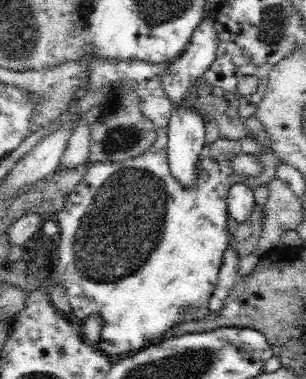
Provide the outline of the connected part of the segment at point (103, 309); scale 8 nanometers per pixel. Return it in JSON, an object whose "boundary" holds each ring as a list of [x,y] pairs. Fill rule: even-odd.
{"boundary":[[[88,45],[88,47],[89,47],[89,49],[87,51],[87,58],[89,61],[90,76],[89,76],[88,85],[85,88],[85,91],[89,90],[92,92],[93,90],[95,91],[98,88],[108,89],[108,87],[109,87],[111,89],[111,92],[108,95],[110,95],[112,93],[112,91],[118,92],[120,90],[122,82],[124,82],[124,84],[134,84],[134,86],[136,86],[136,92],[138,92],[137,96],[139,97],[139,101],[140,101],[140,112],[142,112],[142,114],[144,114],[144,116],[146,116],[146,118],[148,118],[152,122],[154,122],[154,126],[156,126],[156,131],[157,131],[157,139],[153,145],[151,145],[146,151],[144,151],[144,153],[141,153],[139,156],[134,156],[134,157],[131,157],[131,158],[128,158],[128,159],[125,159],[125,160],[122,160],[119,162],[115,162],[112,160],[106,160],[106,161],[88,162],[85,165],[85,172],[86,173],[84,175],[84,179],[82,179],[82,181],[79,183],[78,189],[76,189],[76,191],[72,191],[72,193],[70,193],[69,198],[66,200],[66,203],[63,203],[63,208],[59,212],[56,212],[56,221],[57,221],[57,224],[59,225],[58,232],[60,233],[60,243],[58,246],[58,258],[56,258],[56,261],[53,263],[53,273],[54,273],[54,277],[60,283],[60,285],[62,285],[62,287],[64,287],[64,289],[66,289],[66,295],[68,296],[70,305],[72,307],[71,311],[74,313],[74,315],[76,315],[76,317],[78,317],[81,321],[85,321],[86,319],[88,319],[87,317],[90,317],[91,315],[94,315],[94,314],[100,314],[100,316],[102,316],[102,318],[103,318],[103,331],[102,331],[102,333],[100,333],[100,341],[98,341],[98,344],[97,344],[97,347],[100,348],[100,350],[102,350],[102,352],[104,352],[108,356],[109,355],[122,355],[122,353],[135,354],[135,353],[138,353],[139,351],[142,351],[144,348],[147,348],[149,345],[151,346],[154,343],[158,343],[160,340],[169,336],[170,331],[171,331],[172,327],[174,327],[174,325],[180,325],[180,323],[186,323],[188,319],[191,319],[191,320],[202,319],[208,312],[211,311],[211,309],[209,308],[208,302],[210,301],[210,297],[212,297],[213,291],[214,291],[214,289],[216,289],[217,283],[219,282],[219,271],[220,271],[220,265],[222,265],[222,259],[224,259],[224,251],[226,251],[226,249],[228,249],[228,243],[230,243],[230,239],[233,239],[232,230],[228,231],[228,219],[230,218],[229,213],[228,213],[227,203],[226,203],[226,197],[228,197],[228,191],[236,183],[241,183],[241,182],[246,182],[246,181],[248,181],[248,187],[252,188],[252,190],[255,190],[255,188],[260,187],[260,186],[265,186],[265,185],[268,187],[268,183],[270,183],[270,181],[272,181],[272,179],[274,179],[274,177],[275,177],[275,172],[278,169],[278,164],[280,163],[280,159],[273,152],[273,150],[262,150],[262,148],[260,148],[260,142],[256,142],[256,140],[254,140],[254,138],[252,138],[252,136],[250,136],[250,135],[243,137],[243,138],[240,138],[240,139],[218,138],[216,141],[214,141],[212,143],[208,143],[208,145],[204,145],[204,147],[202,148],[202,151],[200,152],[200,155],[199,155],[200,175],[198,175],[198,183],[196,183],[196,187],[194,187],[194,189],[185,189],[172,176],[172,173],[170,172],[170,166],[168,166],[168,152],[166,152],[166,145],[167,145],[167,141],[168,141],[167,128],[168,128],[169,121],[170,121],[171,115],[172,115],[172,103],[171,103],[171,99],[169,98],[169,96],[163,91],[161,79],[159,78],[158,70],[156,69],[155,65],[148,64],[148,62],[144,62],[142,60],[117,60],[116,62],[102,62],[102,60],[100,60],[100,58],[98,58],[98,54],[96,54],[96,47],[94,47],[92,45]],[[242,154],[252,154],[252,155],[256,156],[256,158],[258,158],[258,162],[260,162],[260,164],[264,165],[262,167],[263,173],[260,175],[260,177],[258,177],[258,180],[253,180],[253,178],[246,178],[243,174],[236,174],[235,171],[229,167],[230,160],[233,157],[236,157],[236,155],[242,155]]]}

